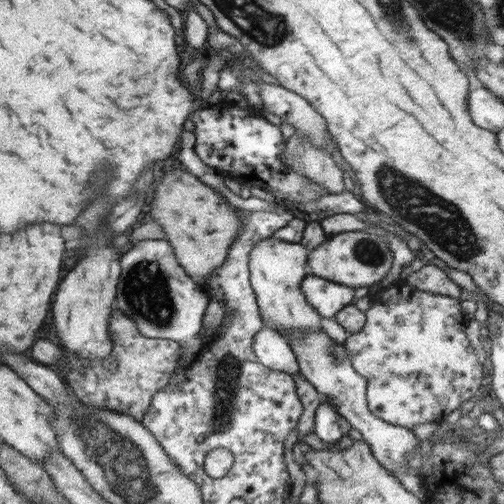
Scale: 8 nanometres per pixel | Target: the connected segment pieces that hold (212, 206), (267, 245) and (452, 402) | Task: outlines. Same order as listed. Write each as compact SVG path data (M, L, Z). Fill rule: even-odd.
M184 168L168 170L162 176L160 184L154 188L149 212L153 220L160 224L166 233L165 240L172 245L178 263L184 268L186 274L202 285L212 271L218 270L226 262L228 250L232 242L236 240L236 236L240 234L239 230L243 225L238 208L230 206L215 188L204 184L197 176Z
M273 237L264 238L255 244L249 257L249 279L265 326L277 329L286 338L303 337L306 329L322 329L321 316L308 304L301 291L307 258L307 250L302 244L291 244Z
M404 285L404 296L400 294L392 294L392 298L388 302L378 302L373 304L370 309L365 312L367 316L365 325L362 330L350 333L343 345L346 349L346 354L349 354L351 366L354 371L361 374L367 380L367 405L371 413L378 418L389 422L391 425L406 427L412 430L417 424L424 424L424 422L438 422L444 416L448 416L453 410L456 410L464 401L472 398L481 392L486 384L486 376L483 364L480 364L478 357L474 353L474 348L470 346L470 340L466 337L466 327L470 322L460 307L462 299L448 297L447 295L436 295L428 292L420 292L416 288L408 288Z

